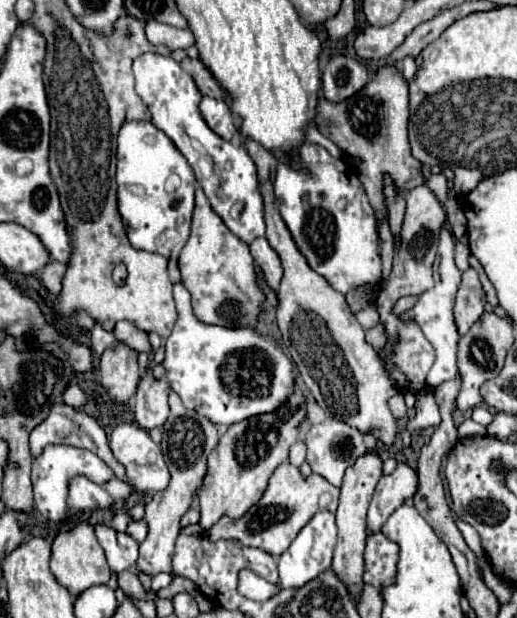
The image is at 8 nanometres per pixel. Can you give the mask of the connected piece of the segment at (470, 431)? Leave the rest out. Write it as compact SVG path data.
M465 419L461 425L459 425L459 435L461 439L465 437L477 437L477 435L485 435L487 431L481 429L481 425L477 425L473 419Z

